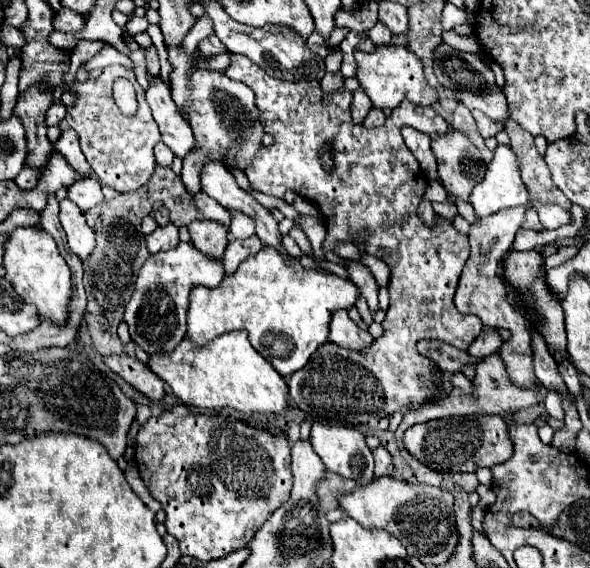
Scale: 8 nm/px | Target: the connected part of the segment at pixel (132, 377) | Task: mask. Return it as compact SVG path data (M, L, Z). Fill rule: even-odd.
M128 355L108 357L104 359L104 363L150 401L164 399L164 381L158 375L154 375L146 365L142 365L136 357L128 357Z

